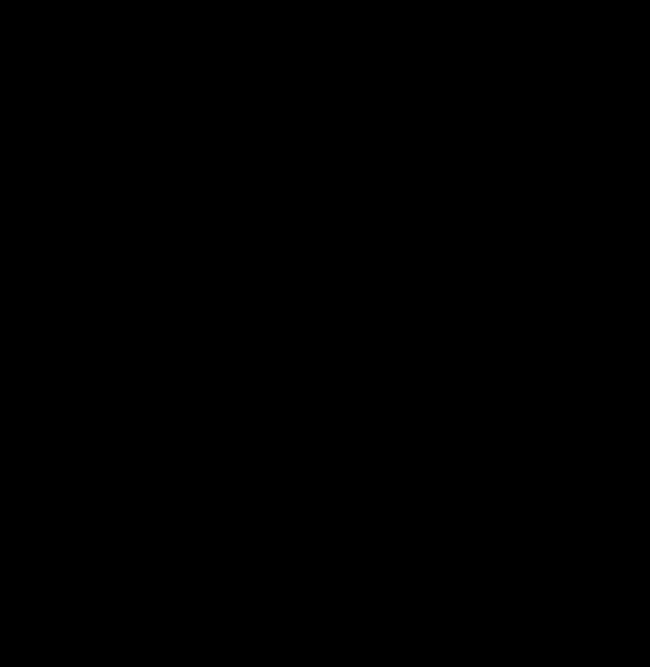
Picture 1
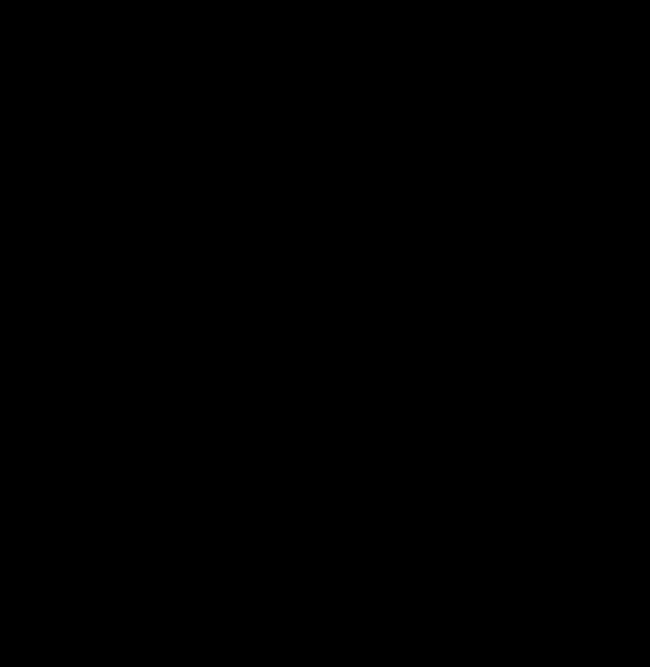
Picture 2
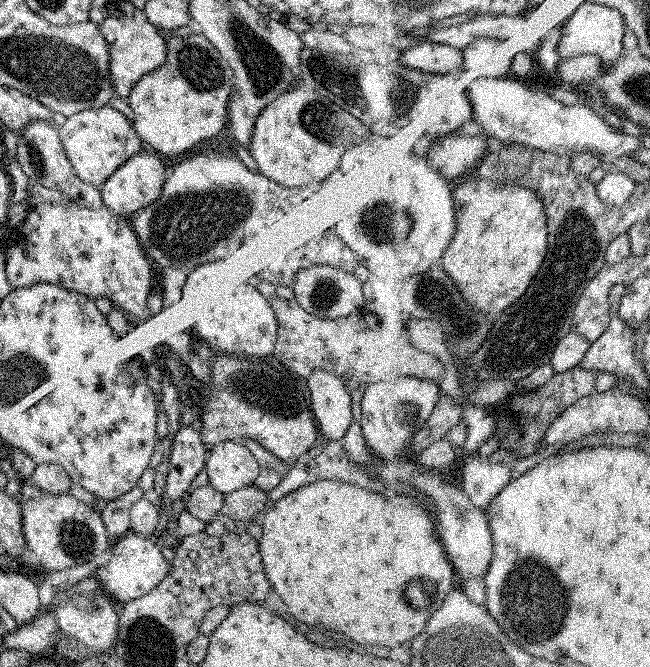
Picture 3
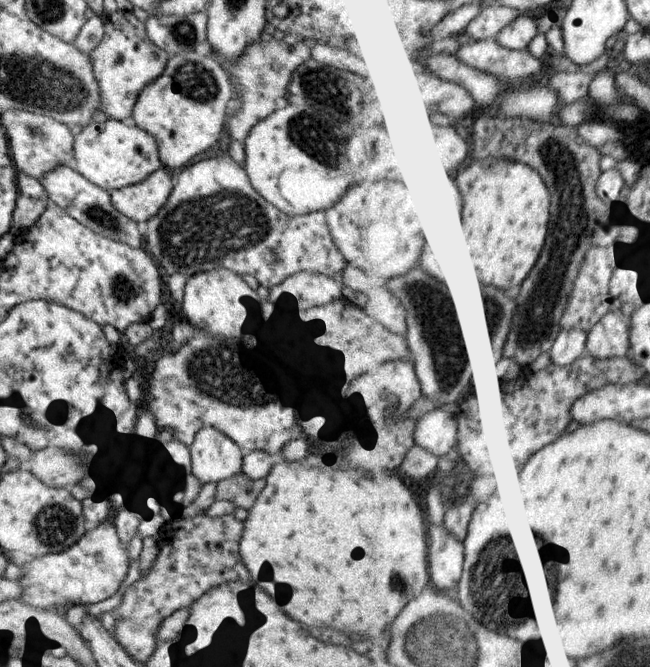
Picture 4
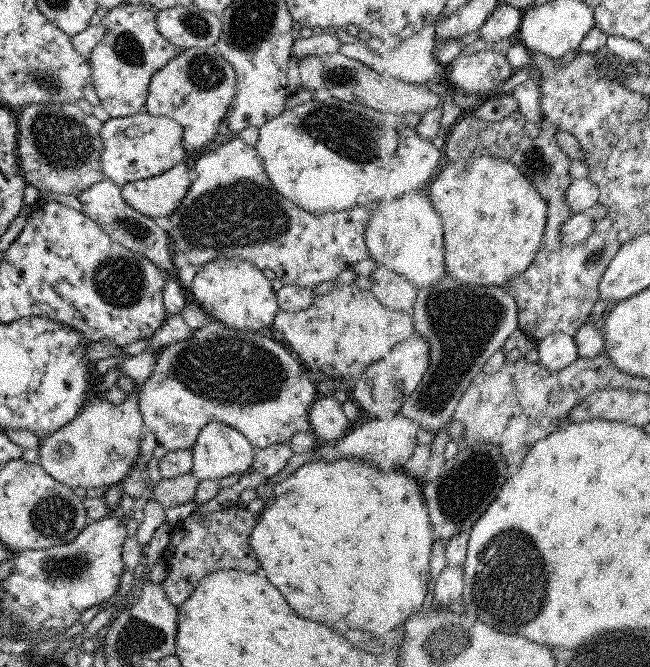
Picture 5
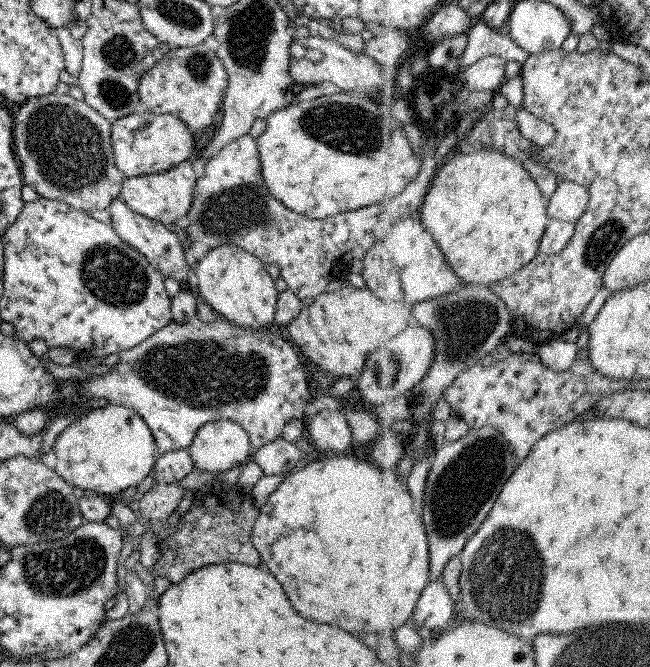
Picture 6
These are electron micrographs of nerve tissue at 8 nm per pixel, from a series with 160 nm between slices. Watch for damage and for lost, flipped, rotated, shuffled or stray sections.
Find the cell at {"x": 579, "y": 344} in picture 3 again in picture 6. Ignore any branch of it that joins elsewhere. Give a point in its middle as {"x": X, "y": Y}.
{"x": 558, "y": 354}

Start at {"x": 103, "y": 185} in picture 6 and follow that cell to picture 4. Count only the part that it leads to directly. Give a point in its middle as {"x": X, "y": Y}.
{"x": 38, "y": 143}

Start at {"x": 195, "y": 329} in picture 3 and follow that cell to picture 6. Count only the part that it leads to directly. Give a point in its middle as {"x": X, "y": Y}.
{"x": 235, "y": 283}

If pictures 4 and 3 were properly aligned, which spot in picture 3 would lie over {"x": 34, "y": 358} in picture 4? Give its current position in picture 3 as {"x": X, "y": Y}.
{"x": 35, "y": 354}

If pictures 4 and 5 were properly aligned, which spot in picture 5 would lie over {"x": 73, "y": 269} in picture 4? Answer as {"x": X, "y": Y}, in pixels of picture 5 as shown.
{"x": 76, "y": 268}

